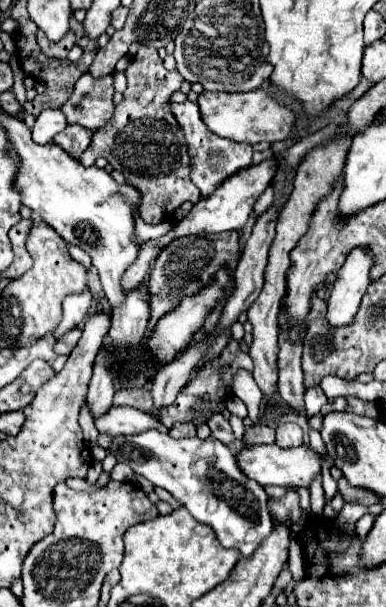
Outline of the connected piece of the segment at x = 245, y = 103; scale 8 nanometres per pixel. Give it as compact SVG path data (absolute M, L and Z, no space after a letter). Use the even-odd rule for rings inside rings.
M253 90L253 92L201 92L199 94L199 108L201 118L211 132L217 136L231 138L235 142L279 142L285 140L295 126L295 114L289 106L281 104L273 98L267 90Z

